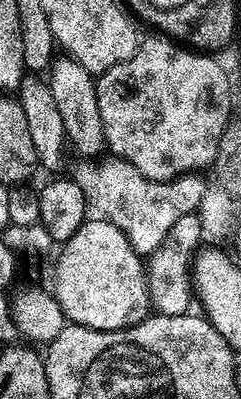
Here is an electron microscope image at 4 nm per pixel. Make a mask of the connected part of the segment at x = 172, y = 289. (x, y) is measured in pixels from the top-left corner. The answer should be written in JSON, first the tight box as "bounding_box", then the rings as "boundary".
{"bounding_box":[146,213,203,315],"boundary":[[[196,213],[186,217],[178,217],[170,228],[170,233],[162,237],[162,245],[154,249],[146,259],[146,274],[148,276],[148,301],[151,310],[158,315],[187,315],[191,303],[194,303],[192,289],[192,261],[196,252],[201,248],[203,225]]]}

